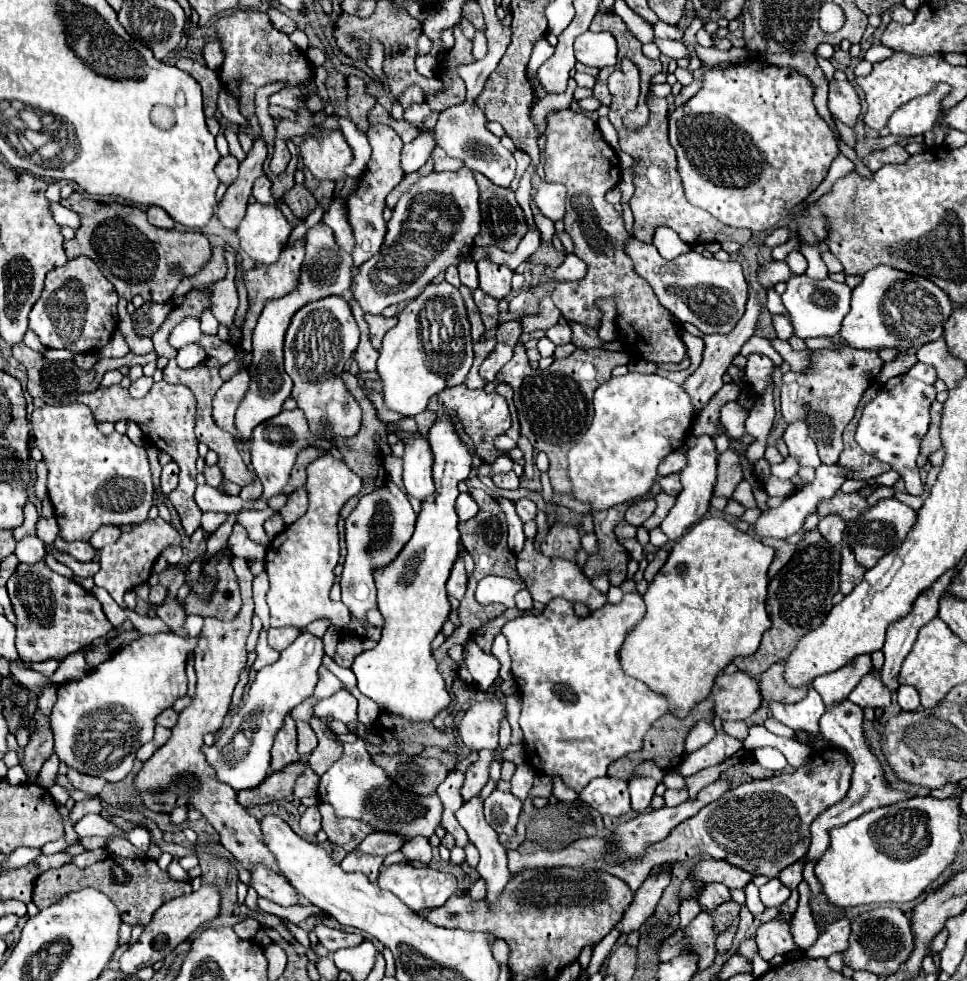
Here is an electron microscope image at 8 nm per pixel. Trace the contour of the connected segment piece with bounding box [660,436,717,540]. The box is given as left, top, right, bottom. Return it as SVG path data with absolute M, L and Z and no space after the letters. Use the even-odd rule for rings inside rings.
M699 436L697 446L689 450L687 458L689 458L689 464L679 474L683 478L683 490L677 496L675 506L669 510L669 514L660 525L669 540L679 539L689 526L693 526L695 522L699 522L705 516L705 512L709 508L709 500L713 496L715 482L717 482L717 454L715 454L715 444L713 444L711 436Z

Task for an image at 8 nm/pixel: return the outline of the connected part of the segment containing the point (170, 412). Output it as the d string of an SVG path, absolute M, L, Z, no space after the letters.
M165 380L153 384L151 392L145 398L131 398L129 390L123 386L109 386L109 388L97 388L95 392L87 392L77 398L81 404L87 404L95 412L97 422L119 422L119 420L135 420L147 440L157 446L159 450L165 450L177 464L179 464L179 486L169 494L169 502L175 506L175 510L181 516L181 524L187 536L191 536L201 526L201 510L195 504L195 462L199 458L197 454L197 438L193 434L195 424L195 396L185 386L167 384Z

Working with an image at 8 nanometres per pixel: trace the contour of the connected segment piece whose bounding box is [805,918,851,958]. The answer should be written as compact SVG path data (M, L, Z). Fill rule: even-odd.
M841 918L837 922L831 922L805 954L809 958L827 958L835 952L845 952L849 948L849 934L851 934L851 920Z

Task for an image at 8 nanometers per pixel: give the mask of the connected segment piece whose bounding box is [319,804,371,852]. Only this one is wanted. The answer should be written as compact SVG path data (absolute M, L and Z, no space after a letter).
M321 804L319 812L323 816L323 832L329 836L329 840L341 848L345 848L347 852L353 852L357 848L357 844L371 834L371 828L367 828L367 824L363 824L361 820L351 820L351 818L337 818L331 812L329 804Z

